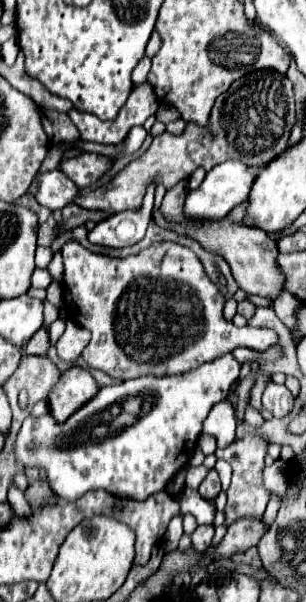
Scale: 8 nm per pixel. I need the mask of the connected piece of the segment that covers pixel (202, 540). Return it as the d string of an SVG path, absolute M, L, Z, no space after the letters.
M199 526L191 534L191 540L193 540L193 550L195 552L205 552L207 546L211 544L211 540L213 540L213 526Z

